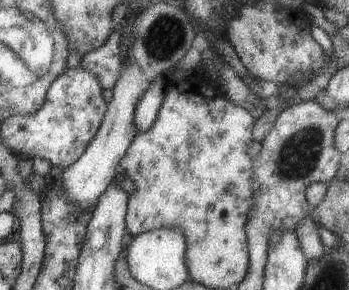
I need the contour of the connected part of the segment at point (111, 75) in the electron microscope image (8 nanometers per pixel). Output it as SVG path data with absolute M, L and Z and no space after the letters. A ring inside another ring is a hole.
M118 27L111 34L107 43L81 58L81 66L99 76L100 82L108 95L119 82L121 73L121 41L123 40L121 34L122 30Z

